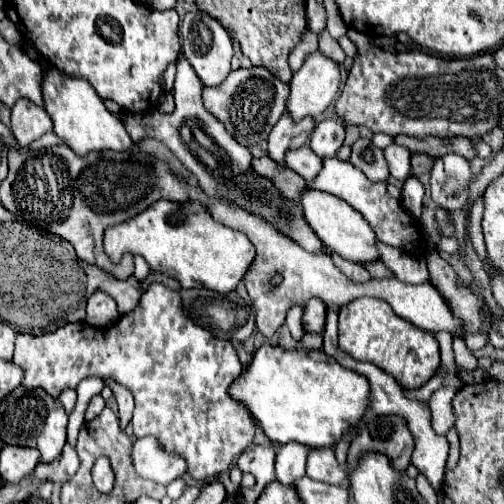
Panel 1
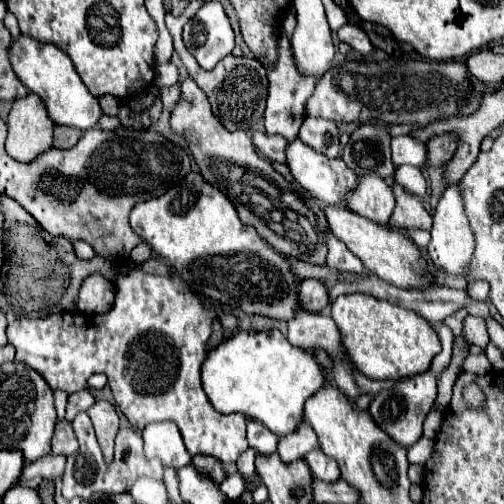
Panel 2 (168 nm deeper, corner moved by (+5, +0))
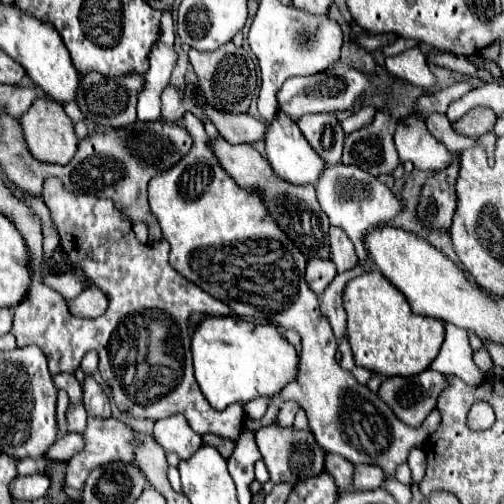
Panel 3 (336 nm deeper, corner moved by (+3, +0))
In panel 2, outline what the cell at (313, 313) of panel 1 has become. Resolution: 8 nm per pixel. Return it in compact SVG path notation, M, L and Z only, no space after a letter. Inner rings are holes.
M314 278L302 280L300 306L308 312L322 312L328 306L328 286Z

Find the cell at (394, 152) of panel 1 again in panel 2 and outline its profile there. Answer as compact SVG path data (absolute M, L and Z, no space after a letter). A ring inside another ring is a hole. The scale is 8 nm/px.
M394 136L392 138L392 160L396 166L412 164L422 168L426 164L426 144L412 136Z

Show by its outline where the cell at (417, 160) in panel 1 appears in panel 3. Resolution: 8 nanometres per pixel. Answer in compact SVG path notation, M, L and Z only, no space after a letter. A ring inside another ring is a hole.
M476 108L470 110L464 118L456 120L452 128L460 136L480 136L490 132L494 122L496 122L496 114L490 108Z

